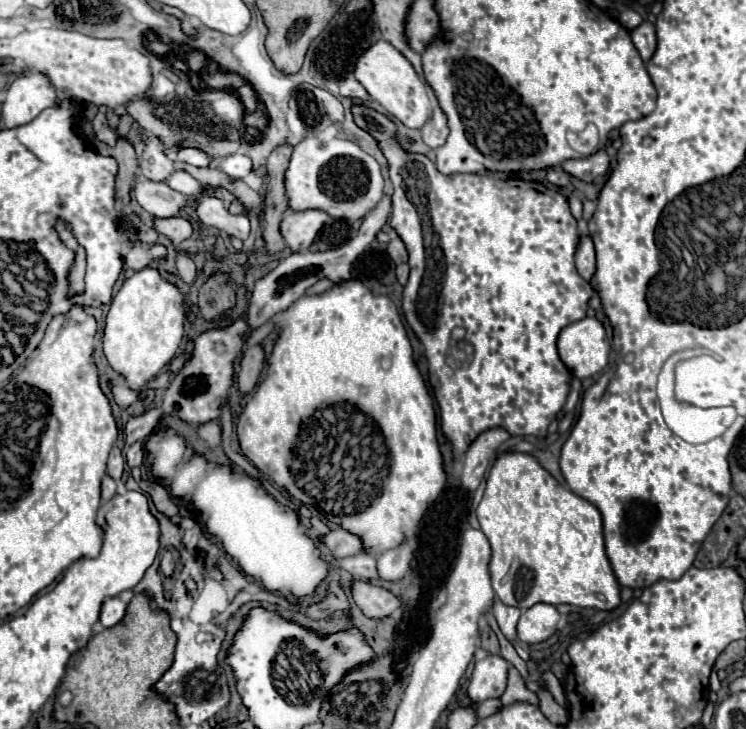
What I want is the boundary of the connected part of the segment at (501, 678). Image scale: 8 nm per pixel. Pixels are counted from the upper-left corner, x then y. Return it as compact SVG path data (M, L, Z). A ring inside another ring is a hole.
M489 655L475 663L467 693L473 699L473 703L481 703L491 697L501 697L505 685L507 685L507 661L501 655Z

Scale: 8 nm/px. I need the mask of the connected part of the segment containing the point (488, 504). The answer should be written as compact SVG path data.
M505 453L501 455L493 469L489 471L489 477L487 477L487 487L485 487L485 495L483 495L483 501L479 503L477 507L477 517L479 517L479 525L481 525L481 531L487 535L489 543L491 543L491 549L493 549L493 557L491 557L491 581L493 581L493 589L497 591L497 597L505 603L505 605L511 605L511 607L519 607L519 609L529 609L537 603L549 603L549 605L561 605L561 603L569 603L573 607L579 607L579 609L599 609L599 611L613 611L615 607L619 607L621 603L621 587L615 579L615 573L611 569L611 563L607 559L607 553L605 553L605 541L603 541L603 519L601 519L601 513L599 509L581 499L579 495L575 495L573 491L565 489L563 485L559 485L531 455L523 455L523 453Z

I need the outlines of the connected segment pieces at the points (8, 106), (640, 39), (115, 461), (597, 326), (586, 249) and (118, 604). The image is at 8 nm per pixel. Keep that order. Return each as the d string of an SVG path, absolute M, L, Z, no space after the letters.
M21 75L7 89L7 97L1 105L3 129L15 129L31 123L43 109L55 105L57 99L59 95L55 87L47 83L45 75Z
M643 21L637 29L631 31L631 39L641 55L643 61L649 61L651 55L655 53L655 47L657 47L657 37L655 37L655 27L653 23L649 21Z
M113 447L107 461L107 475L111 475L115 481L121 481L123 471L125 471L125 457L119 447Z
M595 317L567 325L557 337L557 349L561 361L579 379L601 373L609 363L611 351L605 327Z
M581 237L577 253L575 253L575 265L577 265L579 275L585 281L593 279L595 269L597 269L597 259L595 259L595 247L593 247L591 237Z
M117 597L107 599L107 603L103 603L103 607L101 607L99 623L101 623L105 629L109 629L109 627L121 623L121 619L125 617L125 611L127 611L127 605L125 605L121 599L117 599Z

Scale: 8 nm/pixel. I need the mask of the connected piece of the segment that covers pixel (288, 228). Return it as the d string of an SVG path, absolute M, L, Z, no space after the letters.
M319 209L287 211L281 221L281 235L285 237L291 251L307 251L327 219L329 215Z

